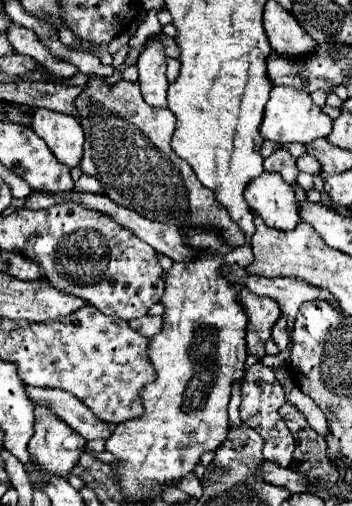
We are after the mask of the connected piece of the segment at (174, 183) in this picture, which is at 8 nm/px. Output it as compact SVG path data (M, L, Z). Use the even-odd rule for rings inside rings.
M92 76L88 82L86 92L82 92L76 98L76 108L82 116L82 128L84 128L84 156L80 162L80 168L84 174L94 176L102 184L106 184L106 196L110 196L116 204L132 208L140 216L146 216L150 220L160 220L166 224L174 224L176 228L190 228L190 226L214 226L220 230L224 240L230 244L244 244L242 230L232 222L228 212L216 204L214 194L208 192L202 184L198 184L198 178L194 176L190 164L186 164L172 148L172 132L176 118L168 108L152 108L144 102L140 96L140 86L136 82L124 82L110 86L100 76Z

